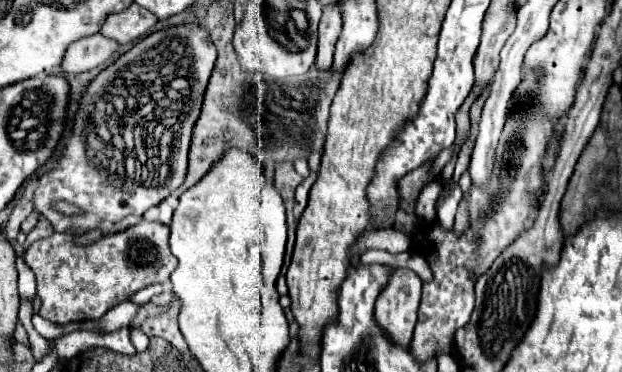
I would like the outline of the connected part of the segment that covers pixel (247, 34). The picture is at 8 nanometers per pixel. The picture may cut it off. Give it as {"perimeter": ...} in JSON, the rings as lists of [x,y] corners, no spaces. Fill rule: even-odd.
{"perimeter":[[[235,30],[235,38],[233,38],[233,46],[235,50],[239,52],[241,56],[241,66],[247,70],[247,72],[253,72],[253,74],[269,74],[273,78],[285,78],[285,76],[295,76],[295,74],[305,74],[313,62],[315,62],[315,54],[317,54],[317,38],[309,38],[309,46],[301,52],[289,52],[285,50],[281,44],[277,44],[269,30],[267,34],[261,34],[261,30]]]}

